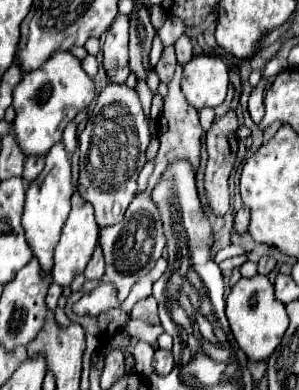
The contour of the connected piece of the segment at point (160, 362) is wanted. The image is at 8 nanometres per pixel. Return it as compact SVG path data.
M156 350L156 352L154 352L152 366L154 366L154 372L156 372L156 374L168 374L168 372L174 368L174 358L172 358L172 354L166 352L166 350Z

